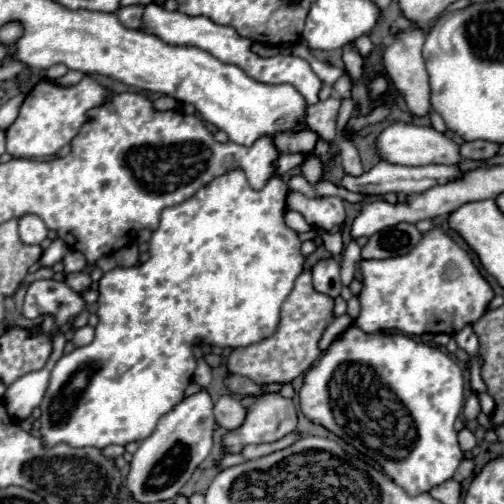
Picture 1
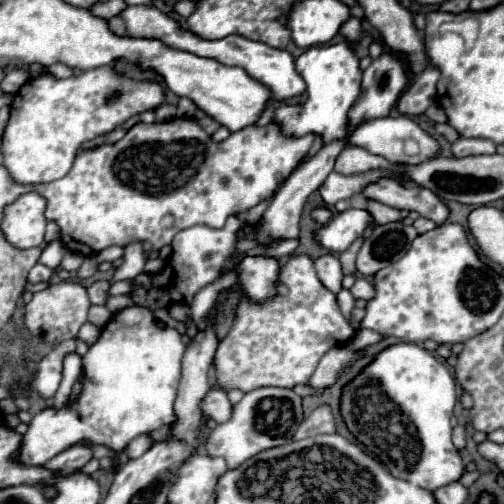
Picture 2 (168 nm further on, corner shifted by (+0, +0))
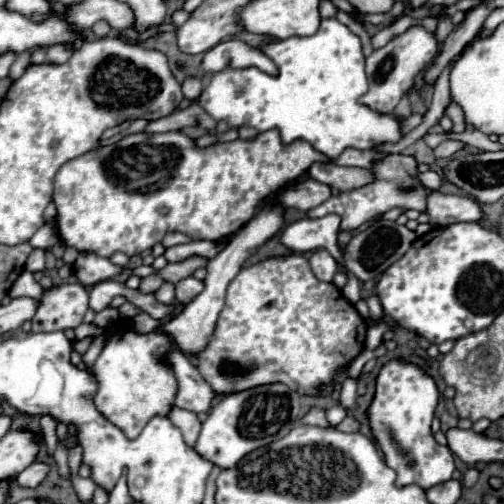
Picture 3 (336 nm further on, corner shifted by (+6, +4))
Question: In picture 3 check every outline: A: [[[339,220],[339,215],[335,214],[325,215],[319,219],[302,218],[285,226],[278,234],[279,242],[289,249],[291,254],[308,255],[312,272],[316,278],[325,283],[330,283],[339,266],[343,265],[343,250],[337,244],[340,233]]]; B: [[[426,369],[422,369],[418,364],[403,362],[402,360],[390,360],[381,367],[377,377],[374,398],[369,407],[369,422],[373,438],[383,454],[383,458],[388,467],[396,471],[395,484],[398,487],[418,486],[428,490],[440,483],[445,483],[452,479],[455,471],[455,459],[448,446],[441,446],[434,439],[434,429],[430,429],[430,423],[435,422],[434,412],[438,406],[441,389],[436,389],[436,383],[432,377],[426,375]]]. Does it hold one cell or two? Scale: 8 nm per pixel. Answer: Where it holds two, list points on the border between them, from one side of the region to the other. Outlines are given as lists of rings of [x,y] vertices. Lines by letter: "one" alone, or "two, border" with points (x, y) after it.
A: two, border (309, 255), (312, 251), (323, 248), (339, 265)
B: one

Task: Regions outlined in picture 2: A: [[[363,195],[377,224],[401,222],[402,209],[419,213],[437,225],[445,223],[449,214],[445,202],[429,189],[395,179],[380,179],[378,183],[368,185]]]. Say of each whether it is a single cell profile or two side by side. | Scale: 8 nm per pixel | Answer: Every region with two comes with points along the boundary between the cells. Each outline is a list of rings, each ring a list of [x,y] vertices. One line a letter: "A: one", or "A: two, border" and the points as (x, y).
A: two, border (367, 198), (375, 198), (399, 210)

